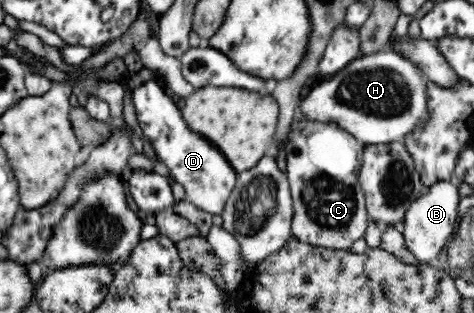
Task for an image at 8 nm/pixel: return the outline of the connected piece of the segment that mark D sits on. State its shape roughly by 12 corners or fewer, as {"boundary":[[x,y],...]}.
{"boundary":[[160,80],[131,93],[144,139],[185,199],[223,213],[237,174]]}

